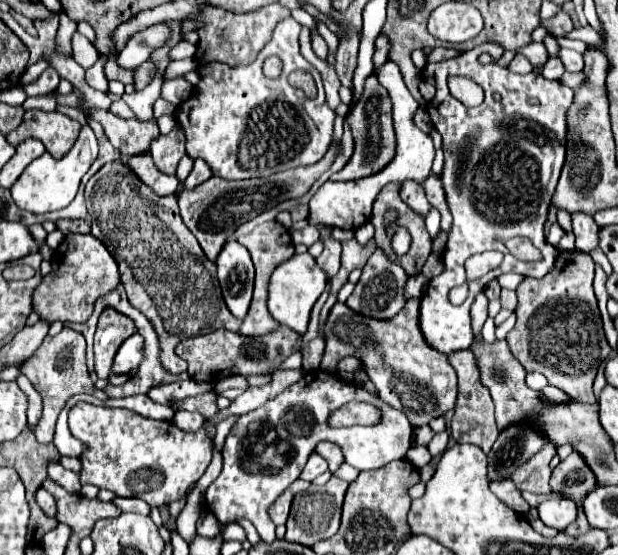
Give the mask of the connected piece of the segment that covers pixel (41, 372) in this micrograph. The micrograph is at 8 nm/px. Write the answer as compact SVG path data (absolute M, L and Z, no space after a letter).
M63 327L63 331L57 333L55 337L47 335L41 349L37 349L37 353L33 353L33 357L29 357L29 361L21 365L21 373L33 383L33 387L43 397L43 417L35 427L35 437L39 443L51 443L57 415L71 395L91 393L103 401L107 399L107 393L97 389L89 377L89 371L85 365L85 337L79 331L69 327Z

